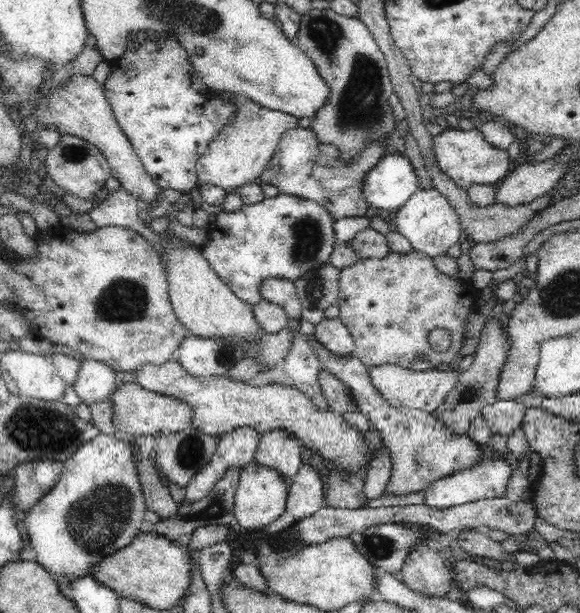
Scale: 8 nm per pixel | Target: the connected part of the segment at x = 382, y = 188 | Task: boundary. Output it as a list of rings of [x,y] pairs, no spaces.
[[[387,154],[369,169],[361,186],[367,209],[396,212],[417,189],[416,176],[405,156]]]

